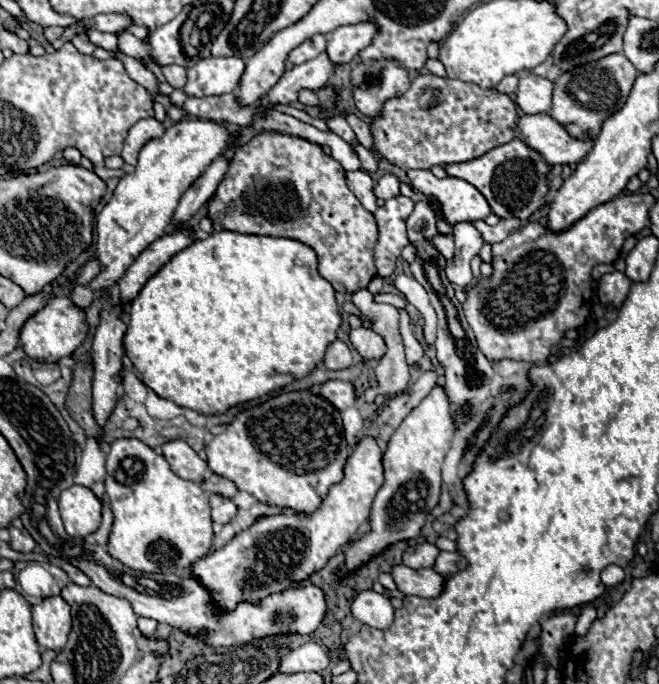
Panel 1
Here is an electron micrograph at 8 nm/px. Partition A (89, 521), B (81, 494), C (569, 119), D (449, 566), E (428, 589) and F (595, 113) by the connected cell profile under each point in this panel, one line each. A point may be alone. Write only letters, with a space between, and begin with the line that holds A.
A B
C F
D
E

